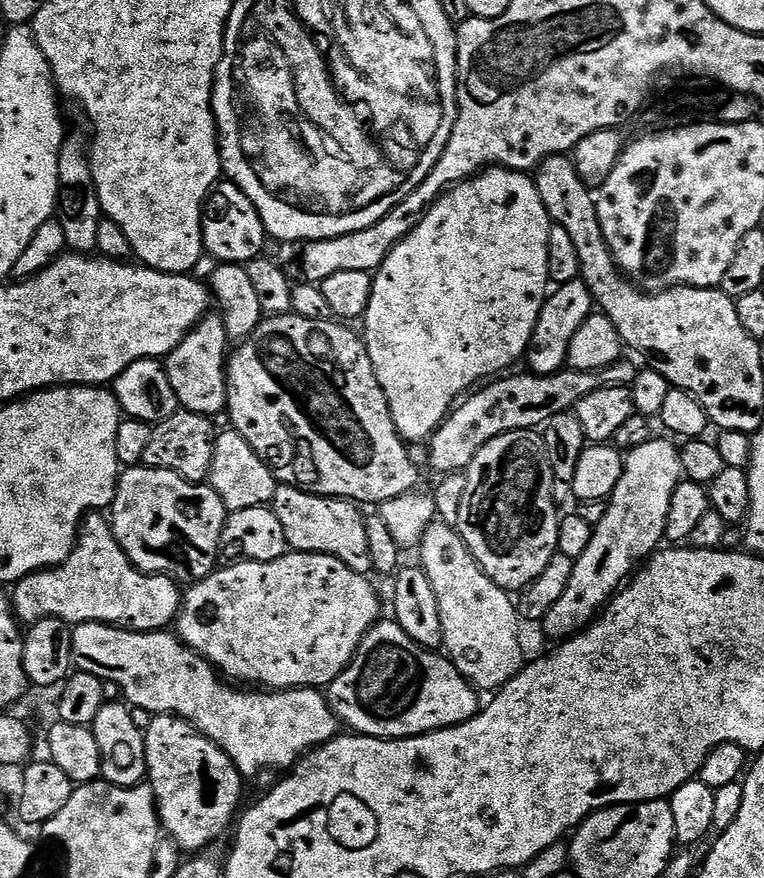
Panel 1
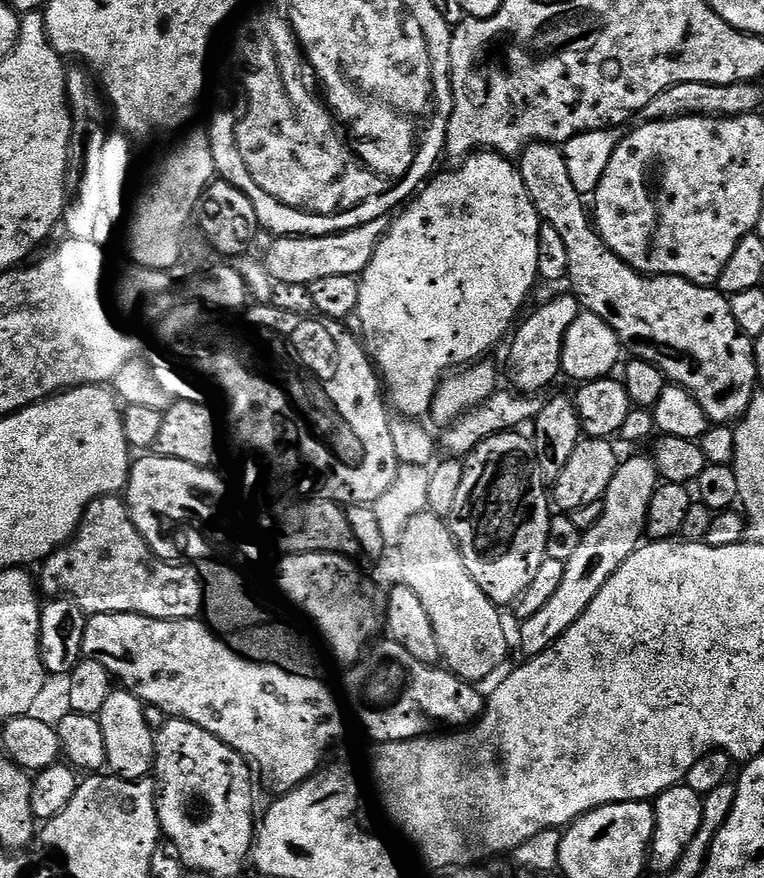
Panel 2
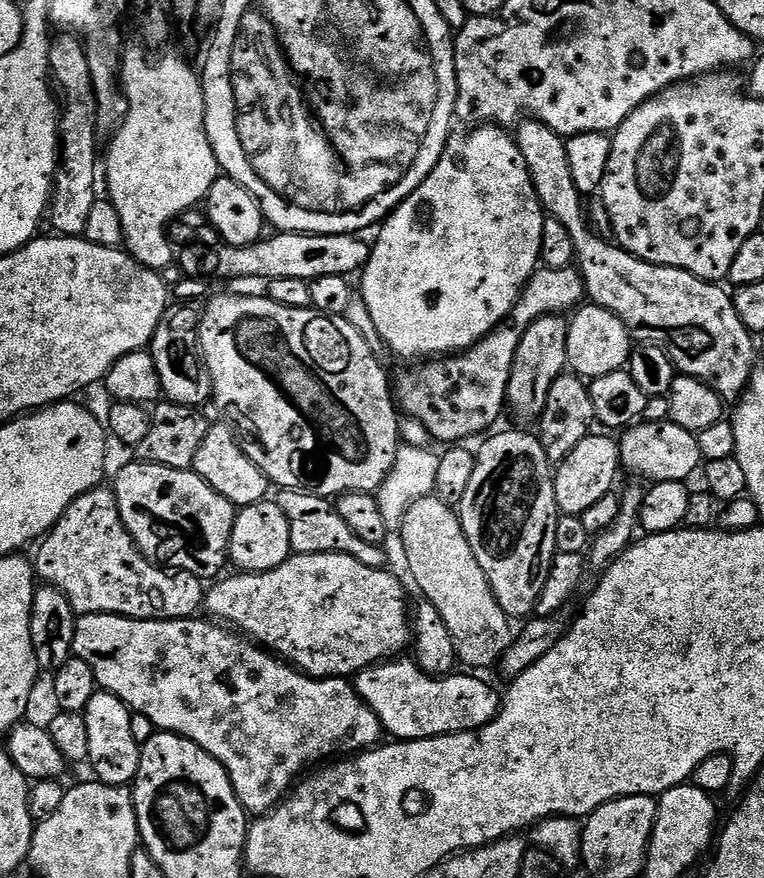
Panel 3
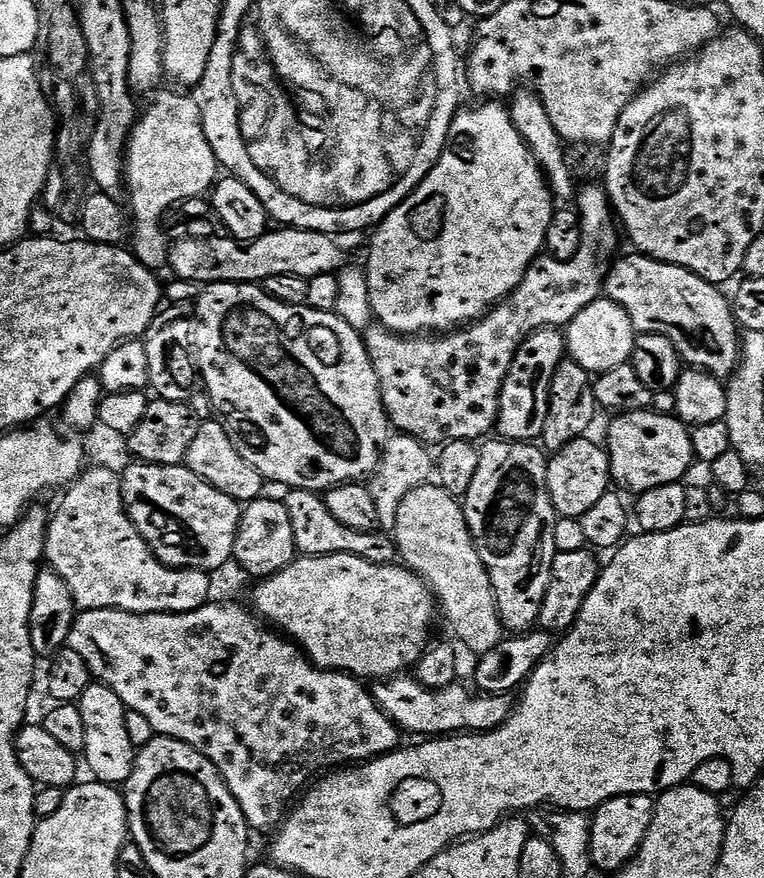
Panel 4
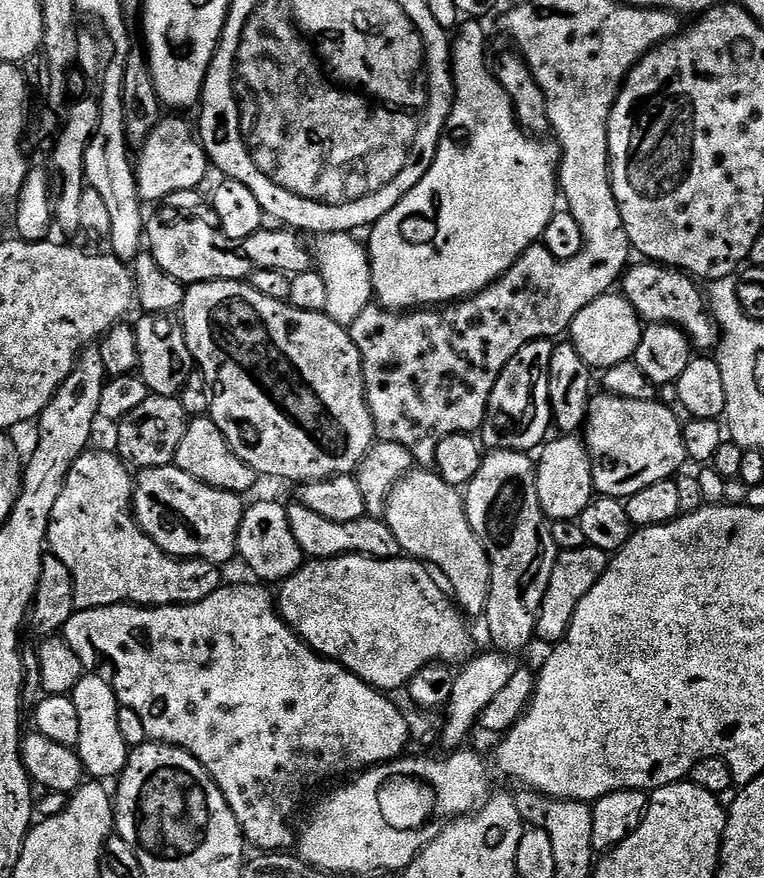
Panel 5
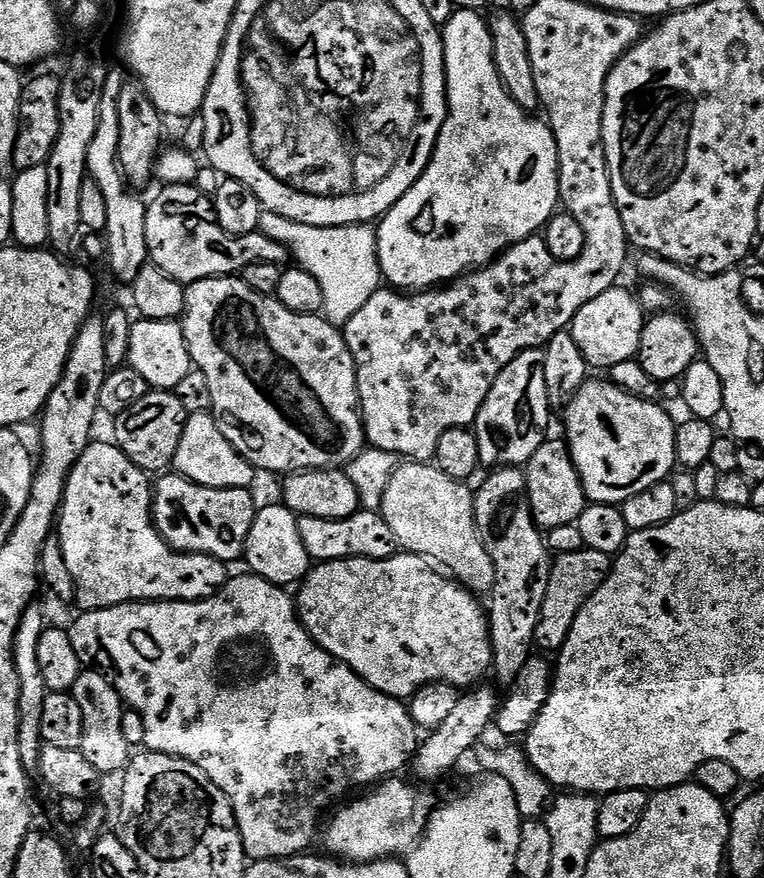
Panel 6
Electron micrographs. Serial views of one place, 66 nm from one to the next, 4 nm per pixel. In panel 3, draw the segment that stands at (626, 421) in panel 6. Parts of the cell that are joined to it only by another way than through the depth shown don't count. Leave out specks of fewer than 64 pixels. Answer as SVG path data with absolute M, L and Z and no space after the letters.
M673 420L637 422L621 436L624 436L618 440L621 465L627 471L629 468L630 471L645 476L648 482L688 482L695 472L697 475L701 467L702 457L696 433L682 430L682 426L678 426Z

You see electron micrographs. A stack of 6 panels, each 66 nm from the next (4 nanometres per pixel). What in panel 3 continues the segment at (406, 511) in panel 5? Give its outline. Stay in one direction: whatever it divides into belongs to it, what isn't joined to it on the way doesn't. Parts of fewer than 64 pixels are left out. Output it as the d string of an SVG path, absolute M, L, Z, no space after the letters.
M429 494L421 496L408 507L404 513L404 522L399 525L400 540L404 543L404 556L408 559L408 572L412 575L414 583L420 587L420 592L425 601L442 614L442 622L446 622L446 630L450 630L450 638L456 647L456 655L459 663L469 664L469 669L488 668L492 663L503 657L504 651L512 644L514 639L514 628L510 625L510 618L502 610L502 606L496 601L492 593L492 587L488 585L486 574L482 566L472 553L470 542L460 525L460 517L454 511L453 505L445 504L439 496Z

